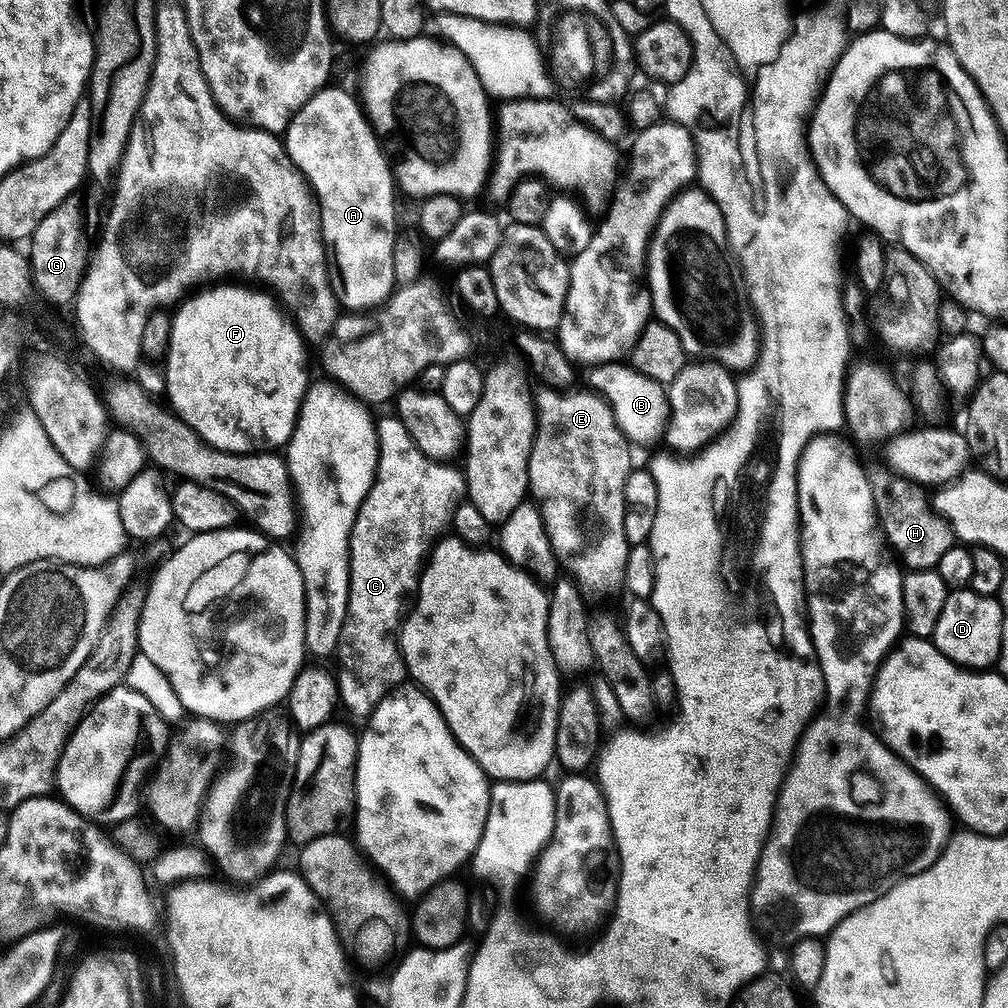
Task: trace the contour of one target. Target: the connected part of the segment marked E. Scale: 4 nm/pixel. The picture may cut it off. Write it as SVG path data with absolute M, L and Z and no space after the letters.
M547 386L534 392L536 437L528 463L528 490L538 505L557 561L569 568L581 589L604 592L624 583L629 542L622 530L626 478L634 471L630 441L619 428L608 401L592 390L561 390Z

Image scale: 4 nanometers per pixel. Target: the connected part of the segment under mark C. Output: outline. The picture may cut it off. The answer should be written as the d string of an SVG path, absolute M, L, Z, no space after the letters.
M388 414L375 421L376 430L376 481L373 482L371 490L366 494L366 498L362 502L362 506L358 510L358 514L354 518L354 526L350 534L350 542L348 543L348 573L350 574L350 586L348 587L348 613L344 619L342 626L342 634L340 635L340 646L338 649L338 657L340 656L340 674L337 673L335 683L338 687L339 701L349 708L356 716L367 718L371 716L372 712L378 706L378 702L382 702L382 698L388 695L394 688L399 688L405 683L406 669L404 667L404 660L400 657L400 645L398 643L398 629L402 619L402 613L406 608L406 600L404 604L404 595L411 593L415 589L416 581L419 579L422 563L425 561L430 547L437 539L440 533L449 527L454 511L454 501L456 495L465 491L466 485L464 482L464 473L459 467L451 468L451 463L443 460L432 460L425 452L418 450L418 446L414 442L414 438L410 438L410 434L406 430L406 426L402 426L402 422L395 416L395 414Z

